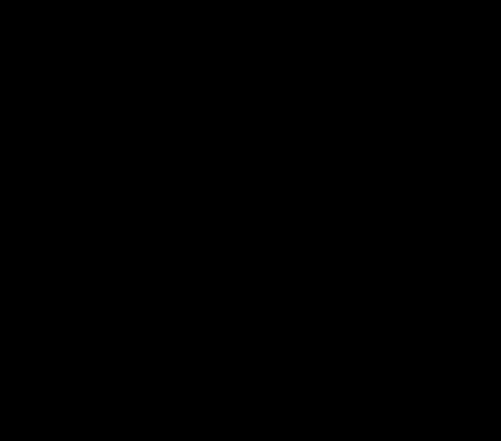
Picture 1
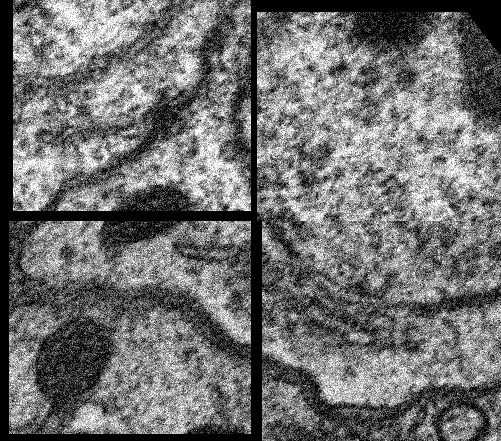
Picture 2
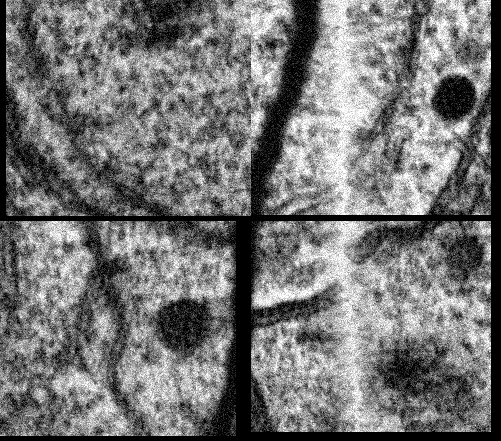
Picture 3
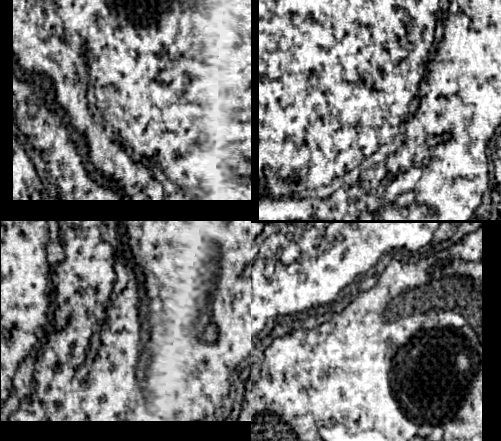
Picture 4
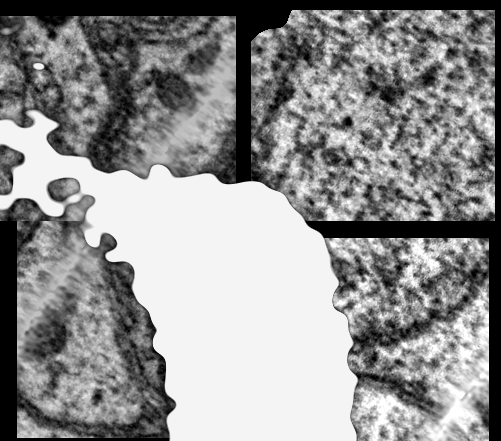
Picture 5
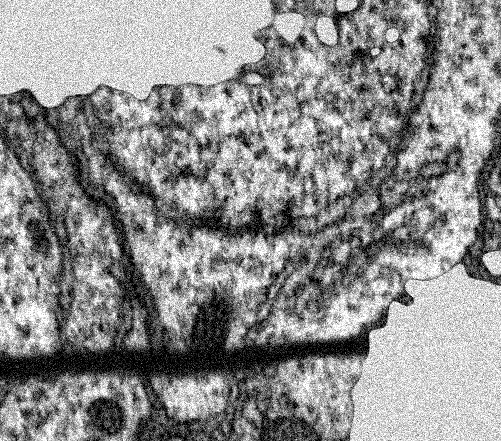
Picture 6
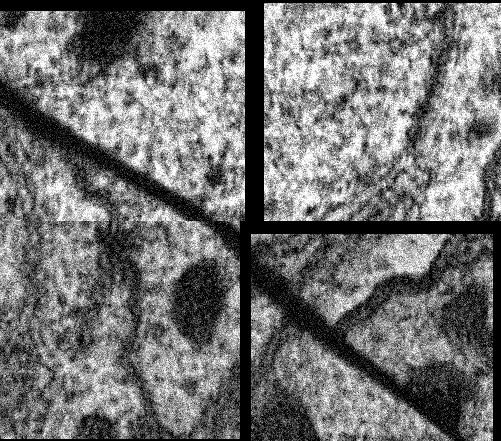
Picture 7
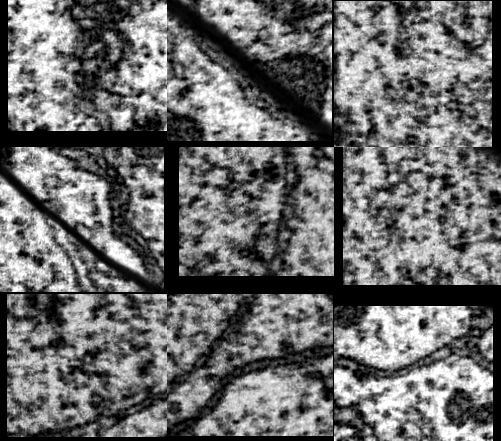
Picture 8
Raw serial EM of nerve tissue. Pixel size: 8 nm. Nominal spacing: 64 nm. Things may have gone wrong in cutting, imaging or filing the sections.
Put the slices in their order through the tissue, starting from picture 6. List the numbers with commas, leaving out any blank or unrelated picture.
6, 4, 2, 7, 3, 8, 5

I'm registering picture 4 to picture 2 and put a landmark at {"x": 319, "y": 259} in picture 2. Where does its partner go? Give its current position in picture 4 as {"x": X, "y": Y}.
{"x": 322, "y": 177}

